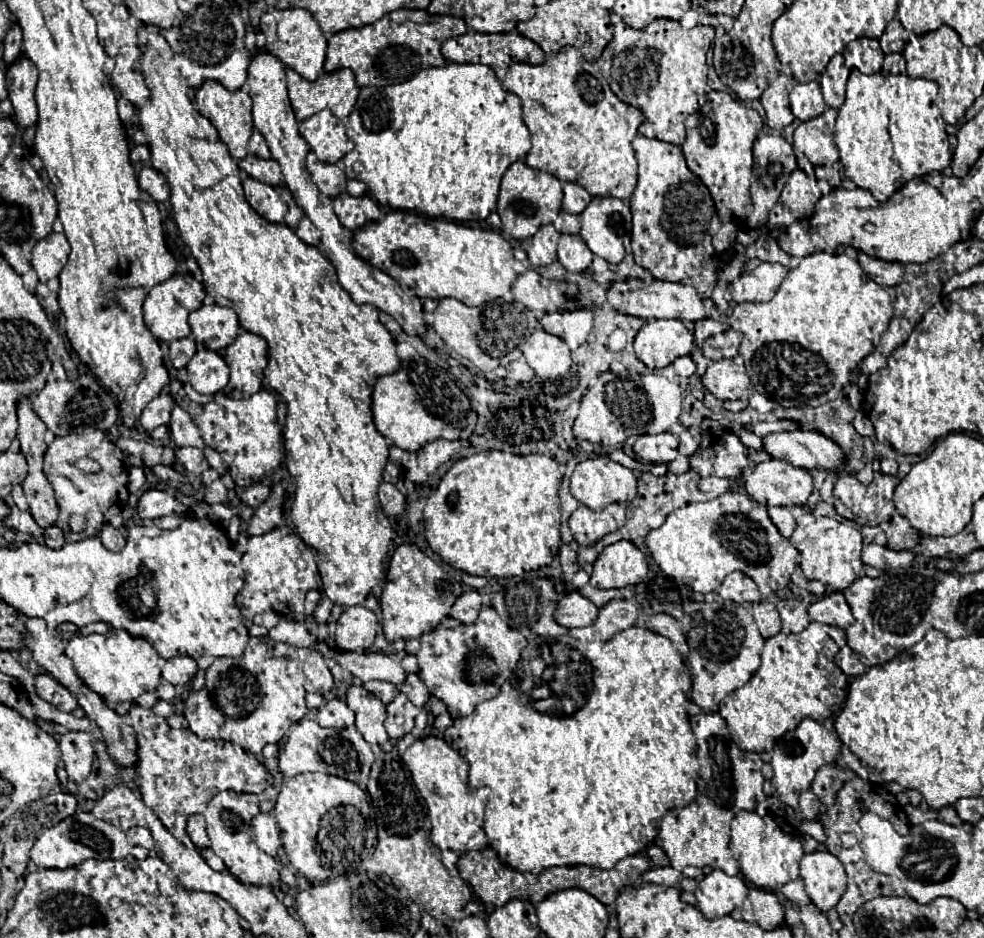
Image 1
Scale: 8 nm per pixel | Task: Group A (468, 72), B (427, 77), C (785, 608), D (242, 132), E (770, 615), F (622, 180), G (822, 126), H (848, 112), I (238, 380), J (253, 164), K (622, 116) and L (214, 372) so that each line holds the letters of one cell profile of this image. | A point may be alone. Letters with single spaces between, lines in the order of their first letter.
A B
C
D
E
F K
G
H
I
J
L

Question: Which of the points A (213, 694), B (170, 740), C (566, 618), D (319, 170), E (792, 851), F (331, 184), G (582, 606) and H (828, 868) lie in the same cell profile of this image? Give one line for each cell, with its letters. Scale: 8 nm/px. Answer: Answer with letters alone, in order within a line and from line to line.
A
B
C G
D F
E
H

